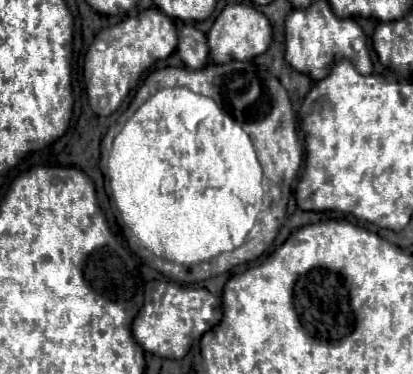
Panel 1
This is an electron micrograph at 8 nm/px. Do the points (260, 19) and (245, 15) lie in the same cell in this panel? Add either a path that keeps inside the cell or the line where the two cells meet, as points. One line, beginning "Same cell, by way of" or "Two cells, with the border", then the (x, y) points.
Same cell, by way of (250, 20)

